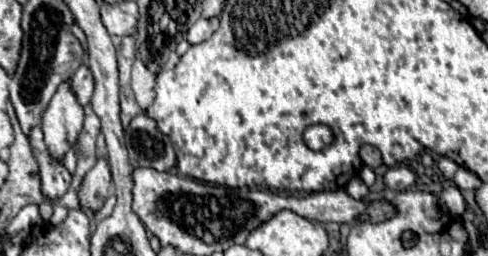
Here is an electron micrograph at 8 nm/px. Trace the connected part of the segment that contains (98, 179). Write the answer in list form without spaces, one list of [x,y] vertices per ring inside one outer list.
[[[103,155],[97,157],[95,167],[85,175],[81,189],[79,189],[79,201],[81,205],[89,207],[91,211],[97,211],[107,195],[107,189],[111,185],[111,171],[109,171],[109,163]]]

